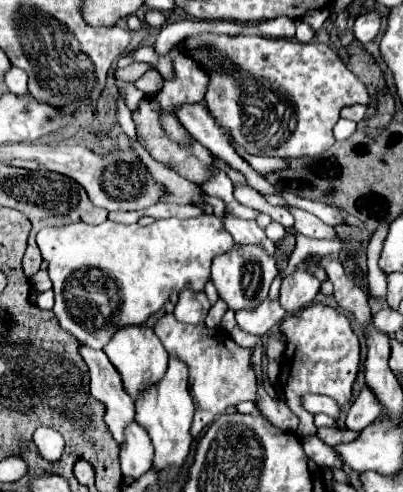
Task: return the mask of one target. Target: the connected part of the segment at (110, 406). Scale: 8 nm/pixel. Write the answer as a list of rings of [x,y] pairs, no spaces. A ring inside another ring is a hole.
[[[80,346],[80,356],[84,358],[90,372],[90,392],[96,400],[106,406],[104,422],[108,424],[112,436],[122,442],[122,432],[130,420],[134,420],[134,400],[126,396],[118,370],[110,364],[104,352]]]

